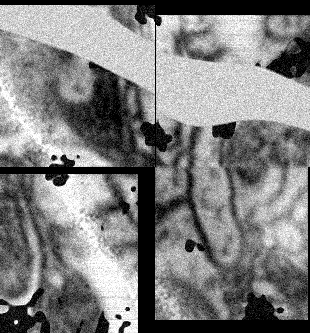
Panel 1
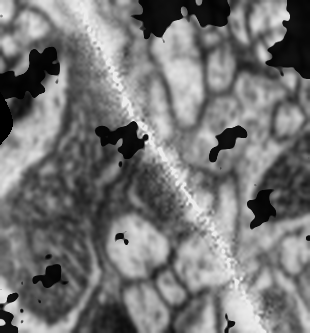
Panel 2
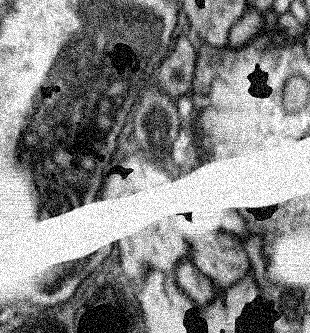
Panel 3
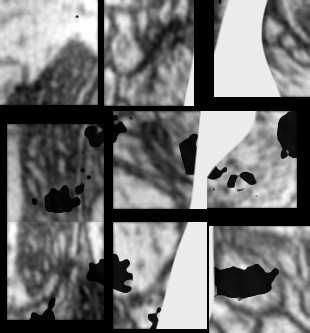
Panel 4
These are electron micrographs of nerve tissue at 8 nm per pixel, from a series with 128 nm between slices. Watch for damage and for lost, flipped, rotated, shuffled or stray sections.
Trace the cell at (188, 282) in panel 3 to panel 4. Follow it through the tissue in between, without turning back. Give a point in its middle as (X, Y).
(237, 325)

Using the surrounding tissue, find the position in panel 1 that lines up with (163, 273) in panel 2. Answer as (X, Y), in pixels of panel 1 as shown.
(129, 231)

